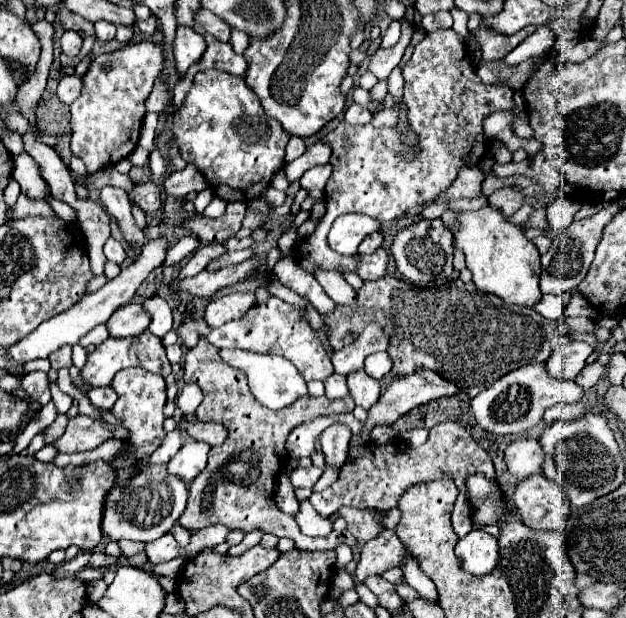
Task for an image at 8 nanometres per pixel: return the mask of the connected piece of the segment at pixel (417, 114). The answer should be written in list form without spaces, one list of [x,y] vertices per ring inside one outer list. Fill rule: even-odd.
[[[439,29],[439,31],[427,33],[425,39],[415,45],[411,59],[405,63],[403,79],[405,79],[405,105],[409,109],[409,125],[419,135],[421,153],[413,161],[401,159],[397,151],[403,151],[403,147],[399,143],[399,135],[395,127],[393,129],[375,129],[373,125],[353,127],[341,121],[335,131],[327,133],[323,141],[329,143],[333,149],[333,155],[331,155],[333,173],[327,181],[327,193],[325,193],[327,213],[319,221],[315,233],[297,245],[297,255],[301,259],[299,265],[303,269],[311,273],[315,271],[315,267],[355,271],[355,257],[339,257],[337,253],[331,253],[331,249],[327,249],[327,233],[333,221],[343,213],[363,213],[363,215],[371,215],[377,221],[393,221],[401,217],[403,213],[407,213],[409,209],[429,203],[433,197],[437,197],[441,191],[445,191],[453,183],[461,165],[477,165],[481,161],[485,153],[483,151],[483,119],[493,111],[515,109],[511,89],[485,85],[477,77],[473,69],[471,53],[453,29]]]

